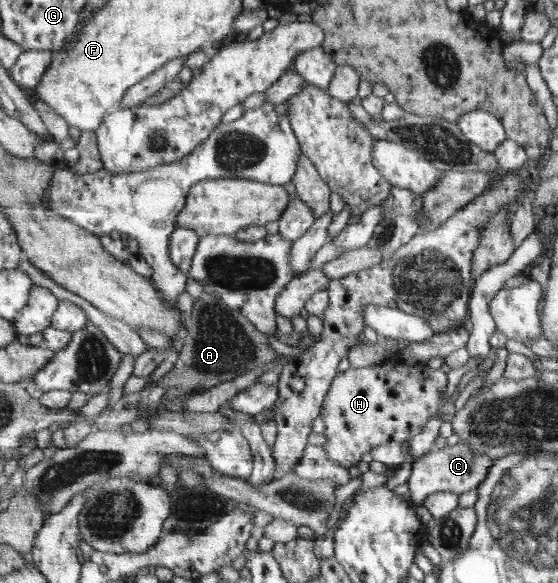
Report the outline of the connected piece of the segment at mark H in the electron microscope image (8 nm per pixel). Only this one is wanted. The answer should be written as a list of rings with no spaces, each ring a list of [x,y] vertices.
[[[384,361],[370,367],[349,367],[346,371],[340,372],[327,393],[321,413],[327,439],[323,447],[328,451],[328,459],[332,459],[332,462],[338,463],[341,467],[350,469],[357,466],[362,461],[362,457],[370,453],[374,447],[392,441],[406,445],[412,437],[420,435],[426,423],[436,415],[440,415],[444,422],[451,422],[457,414],[456,403],[452,401],[452,396],[442,398],[446,387],[448,387],[448,375],[444,371],[433,370],[422,364],[411,366],[404,362]]]

